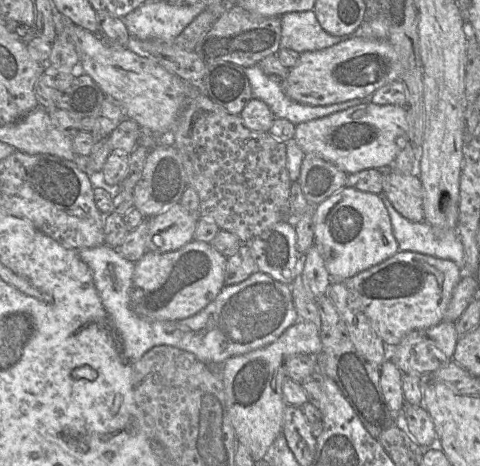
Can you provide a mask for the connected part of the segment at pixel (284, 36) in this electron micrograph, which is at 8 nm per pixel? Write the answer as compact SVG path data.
M313 10L286 13L280 21L280 47L299 54L324 50L350 38L333 36L324 31Z

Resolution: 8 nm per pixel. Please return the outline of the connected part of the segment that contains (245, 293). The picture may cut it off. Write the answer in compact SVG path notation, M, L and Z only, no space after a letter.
M106 244L76 251L92 273L96 291L128 362L138 360L155 346L170 345L191 352L205 362L224 363L232 356L273 343L299 320L291 285L261 271L241 283L225 285L212 302L191 317L171 321L145 319L138 316L130 304L135 263Z

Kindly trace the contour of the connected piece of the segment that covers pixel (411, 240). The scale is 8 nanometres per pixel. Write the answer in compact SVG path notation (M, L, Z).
M383 193L376 195L381 197L388 211L392 231L398 242L399 250L413 251L445 260L451 260L461 269L464 267L464 247L456 231L443 232L443 235L436 235L431 225L424 221L409 221L397 212Z

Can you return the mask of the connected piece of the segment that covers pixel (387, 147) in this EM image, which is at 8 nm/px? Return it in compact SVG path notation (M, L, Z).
M366 103L348 108L329 116L303 122L295 127L294 140L304 154L313 154L336 165L347 174L367 169L388 170L399 152L409 142L406 107L397 105L375 105Z

